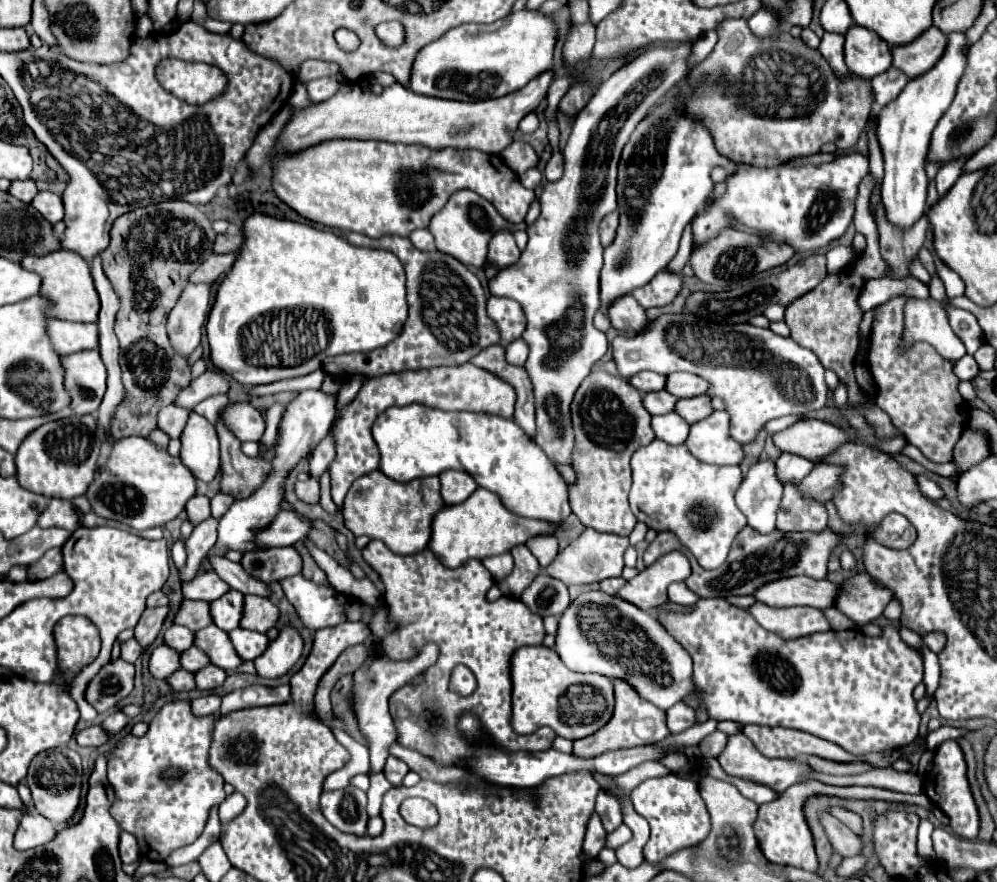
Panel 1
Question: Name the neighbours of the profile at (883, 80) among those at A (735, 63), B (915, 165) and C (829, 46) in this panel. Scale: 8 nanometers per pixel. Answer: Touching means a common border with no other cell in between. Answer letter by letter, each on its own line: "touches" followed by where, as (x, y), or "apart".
A: touches (873, 93)
B: touches (896, 96)
C: apart

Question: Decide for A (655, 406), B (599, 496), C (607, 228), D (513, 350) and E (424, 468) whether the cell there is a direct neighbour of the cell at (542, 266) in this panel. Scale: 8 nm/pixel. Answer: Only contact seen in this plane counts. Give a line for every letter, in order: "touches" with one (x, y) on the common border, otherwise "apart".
A: apart
B: touches (570, 416)
C: touches (599, 227)
D: touches (527, 348)
E: touches (542, 450)

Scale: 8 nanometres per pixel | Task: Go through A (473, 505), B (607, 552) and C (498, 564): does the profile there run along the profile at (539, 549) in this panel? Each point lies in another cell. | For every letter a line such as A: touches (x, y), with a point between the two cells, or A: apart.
A: touches (538, 534)
B: touches (551, 561)
C: apart

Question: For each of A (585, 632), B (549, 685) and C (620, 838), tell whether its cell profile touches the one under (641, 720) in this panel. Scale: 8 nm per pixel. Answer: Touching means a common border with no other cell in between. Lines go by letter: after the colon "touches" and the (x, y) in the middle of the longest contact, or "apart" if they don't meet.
A: touches (639, 693)
B: touches (608, 720)
C: apart

